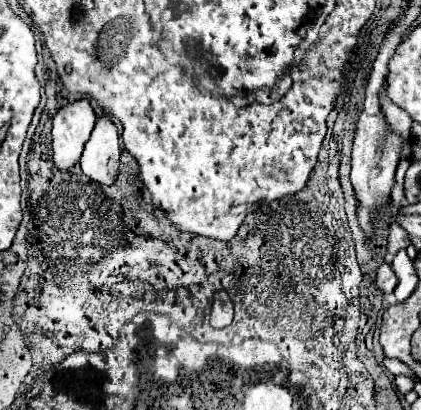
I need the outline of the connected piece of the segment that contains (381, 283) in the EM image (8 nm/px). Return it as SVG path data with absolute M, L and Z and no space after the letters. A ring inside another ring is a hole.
M384 262L384 264L378 268L378 278L376 278L376 282L378 282L378 288L380 288L382 292L394 292L398 280L396 280L396 274L392 272L392 266L390 266L388 262Z

